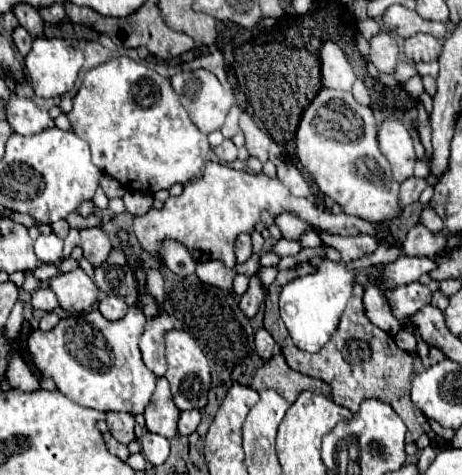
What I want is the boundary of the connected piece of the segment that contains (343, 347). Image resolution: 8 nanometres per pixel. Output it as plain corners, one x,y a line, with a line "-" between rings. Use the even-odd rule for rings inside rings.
304,263
302,267
296,267
296,269
282,269
278,271
278,277
276,281
270,285
268,289
268,295
266,295
266,311
264,311
264,329
276,339
276,343
282,347
282,353
286,357
286,363
298,371
298,373
304,373
304,375
310,375
310,377
316,377
316,379
322,379
326,381
330,387
332,387
332,401
336,405
342,405
346,409
350,409
352,413
358,411
360,403
364,399
380,399
382,403
388,403
400,417
402,421
406,423
408,427
408,433
406,433
406,443
414,443
422,433
428,433
430,439
434,443
440,441
440,437
430,429
424,413
412,403
410,399
410,383
412,383
412,373
414,373
414,363
416,363
416,357
412,353
406,353
402,351
392,335
388,335
386,331
378,329
374,323
370,323
370,319
364,315
364,307
362,307
362,285
354,285
352,287
352,295
350,295
350,301
340,317
340,323
334,331
334,335
330,337
330,341
316,353
308,353
308,351
300,351
290,335
288,335
288,329
284,325
284,321
280,319
280,313
278,313
278,295
282,291
282,287
302,275
308,275
308,273
314,273
316,269
310,265
310,263

